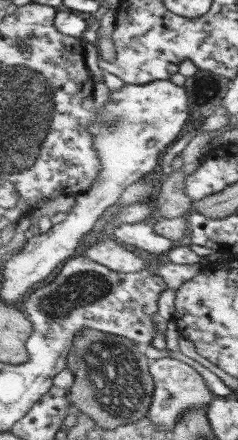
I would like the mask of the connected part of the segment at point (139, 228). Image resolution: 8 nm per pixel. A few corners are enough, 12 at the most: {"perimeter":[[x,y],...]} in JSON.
{"perimeter":[[157,219],[124,223],[116,238],[155,255],[169,256],[177,243],[151,229]]}

